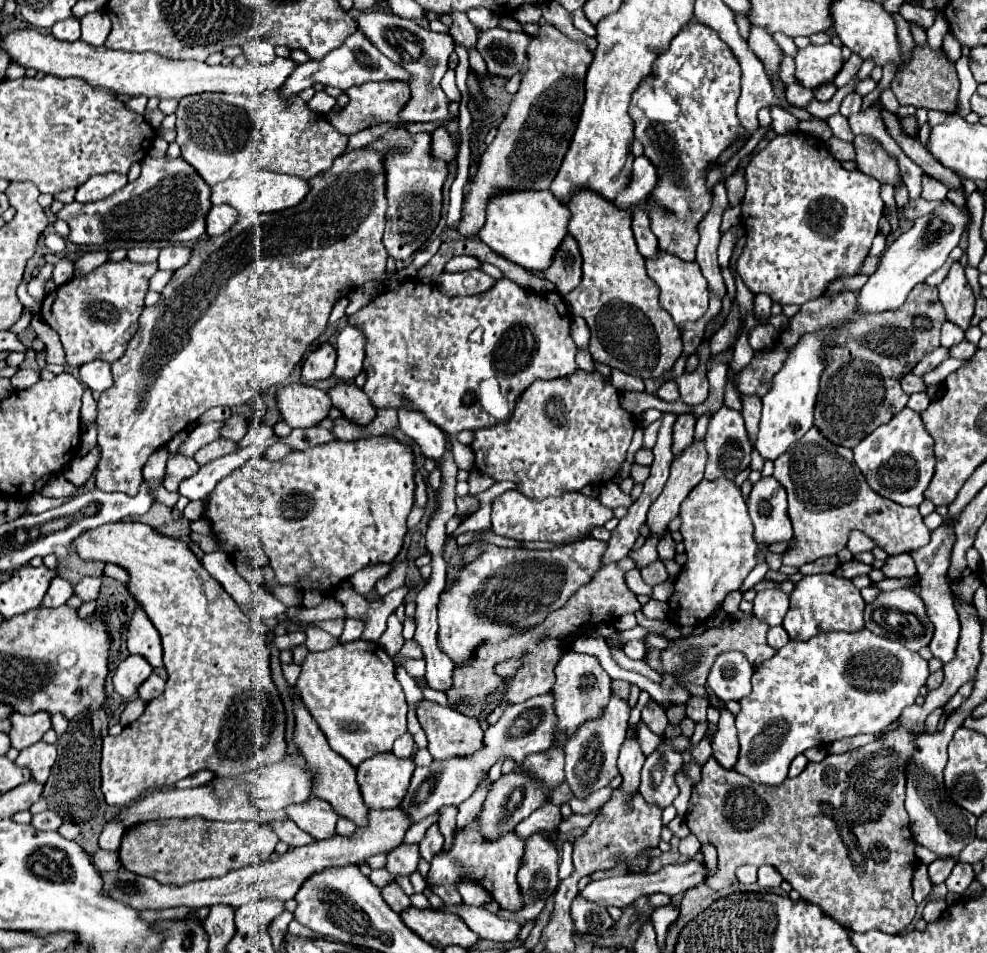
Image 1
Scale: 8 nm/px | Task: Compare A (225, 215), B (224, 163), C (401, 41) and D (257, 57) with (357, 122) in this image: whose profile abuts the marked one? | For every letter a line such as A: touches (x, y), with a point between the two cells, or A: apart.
A: apart
B: touches (335, 127)
C: touches (406, 102)
D: apart

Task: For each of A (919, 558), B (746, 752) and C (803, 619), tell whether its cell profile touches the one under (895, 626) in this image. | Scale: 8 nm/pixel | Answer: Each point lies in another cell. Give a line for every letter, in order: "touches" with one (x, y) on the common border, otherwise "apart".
A: touches (928, 617)
B: touches (891, 639)
C: touches (863, 616)

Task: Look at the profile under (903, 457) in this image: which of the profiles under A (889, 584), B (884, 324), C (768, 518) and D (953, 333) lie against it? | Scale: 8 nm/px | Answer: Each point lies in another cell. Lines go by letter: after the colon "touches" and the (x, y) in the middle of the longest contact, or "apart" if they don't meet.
A: apart
B: touches (877, 427)
C: apart
D: apart

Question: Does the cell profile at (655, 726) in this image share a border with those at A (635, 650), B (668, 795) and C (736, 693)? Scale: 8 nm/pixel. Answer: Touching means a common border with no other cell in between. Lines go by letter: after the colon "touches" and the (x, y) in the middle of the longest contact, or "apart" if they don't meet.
A: apart
B: touches (665, 729)
C: apart

